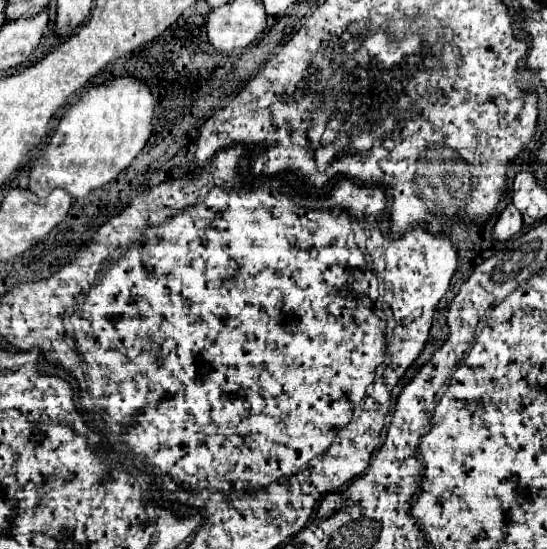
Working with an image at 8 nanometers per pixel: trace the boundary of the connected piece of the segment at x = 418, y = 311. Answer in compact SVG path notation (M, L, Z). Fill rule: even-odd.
M368 227L366 235L366 251L372 257L372 269L382 281L386 291L384 301L392 307L398 321L398 325L392 329L388 353L390 357L406 359L396 363L396 369L388 371L406 371L408 365L418 359L428 341L436 305L448 291L450 279L458 269L458 247L448 235L436 235L424 227L412 227L398 239L386 237L378 227Z

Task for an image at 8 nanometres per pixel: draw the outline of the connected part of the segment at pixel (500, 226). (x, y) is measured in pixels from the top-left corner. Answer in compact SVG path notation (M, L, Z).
M506 205L506 209L500 213L494 229L492 229L492 239L494 241L508 241L522 229L522 215L516 211L516 207Z

